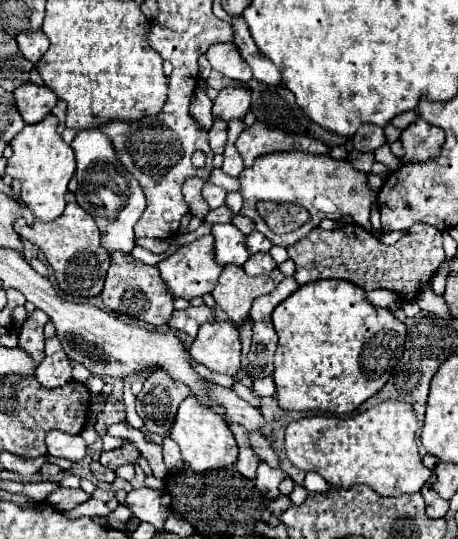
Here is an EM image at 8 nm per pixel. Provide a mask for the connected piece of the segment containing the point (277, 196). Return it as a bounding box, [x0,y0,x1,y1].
[238,152,372,246]

